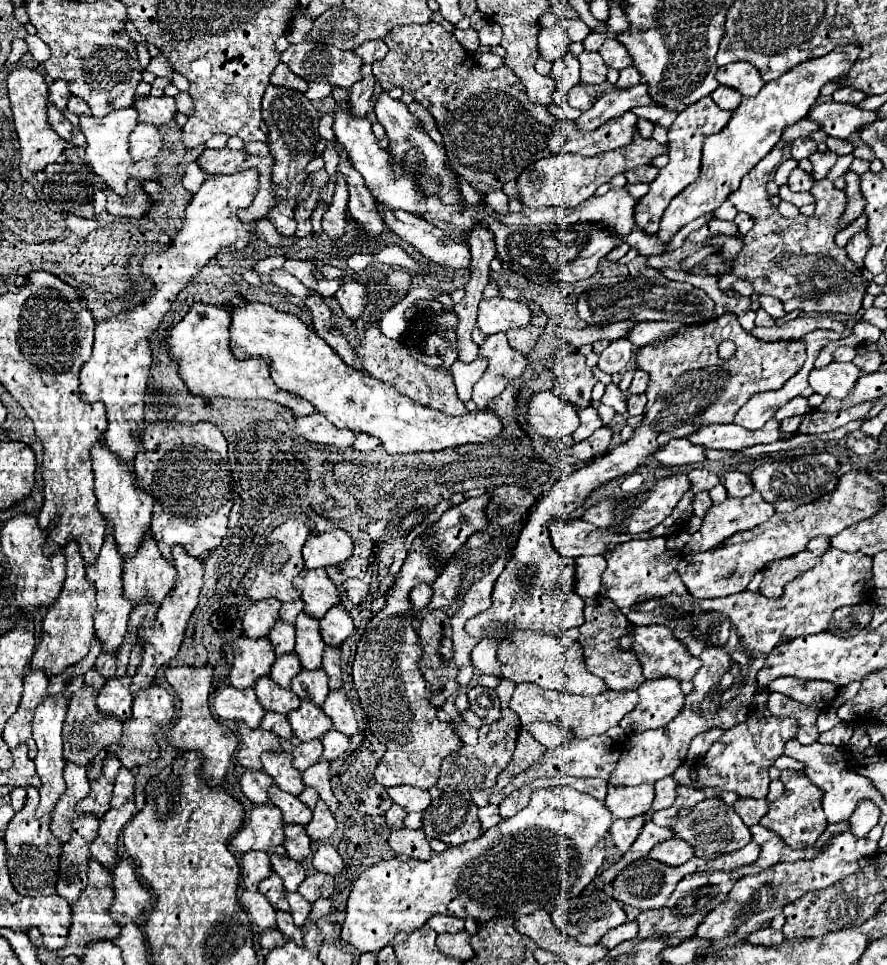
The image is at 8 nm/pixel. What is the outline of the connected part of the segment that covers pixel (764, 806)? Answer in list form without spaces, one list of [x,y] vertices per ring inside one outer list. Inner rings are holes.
[[[738,798],[734,802],[734,810],[744,820],[746,826],[754,826],[768,812],[768,802],[766,800],[752,800],[752,798]]]

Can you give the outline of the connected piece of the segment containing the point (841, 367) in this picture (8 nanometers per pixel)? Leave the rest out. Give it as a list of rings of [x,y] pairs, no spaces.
[[[832,362],[822,370],[814,368],[810,372],[810,386],[820,396],[832,394],[834,398],[844,398],[856,384],[856,378],[860,378],[860,370],[852,362]]]

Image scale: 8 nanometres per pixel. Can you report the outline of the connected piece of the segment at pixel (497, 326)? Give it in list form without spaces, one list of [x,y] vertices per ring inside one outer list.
[[[490,298],[490,300],[480,300],[476,326],[480,328],[482,334],[496,334],[528,326],[530,320],[532,320],[532,310],[524,302]]]

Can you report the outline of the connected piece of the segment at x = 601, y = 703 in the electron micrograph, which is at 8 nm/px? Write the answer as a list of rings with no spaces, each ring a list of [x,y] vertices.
[[[516,684],[516,690],[510,700],[510,708],[518,714],[522,726],[532,722],[552,722],[564,732],[572,732],[576,738],[590,738],[594,734],[604,734],[608,728],[620,724],[620,720],[634,710],[638,704],[636,692],[614,692],[608,690],[600,696],[576,696],[570,692],[542,690],[532,684]]]

